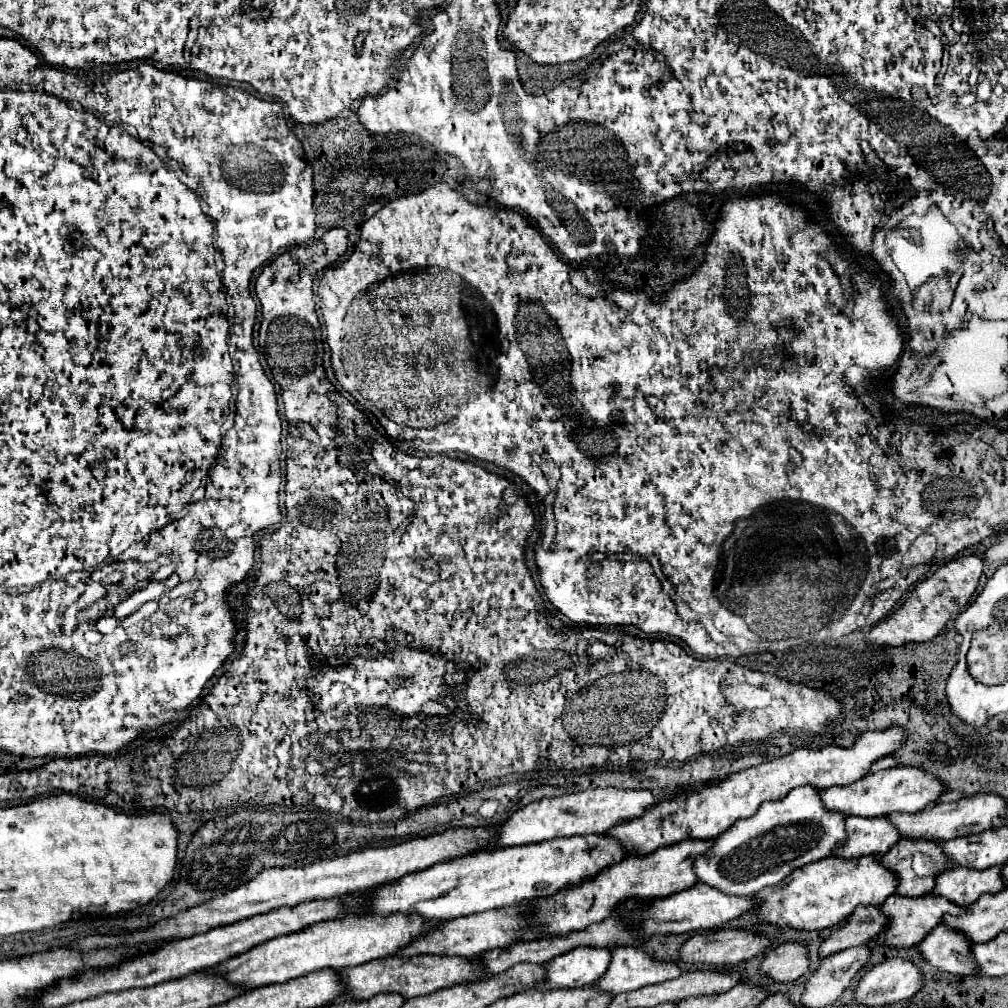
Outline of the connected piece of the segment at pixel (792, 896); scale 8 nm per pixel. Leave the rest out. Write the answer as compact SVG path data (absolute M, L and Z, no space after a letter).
M829 856L821 862L811 862L793 870L785 882L765 888L757 894L757 916L775 926L789 926L801 930L823 930L839 924L851 916L857 906L881 906L885 898L897 892L897 874L885 868L873 856L837 858Z

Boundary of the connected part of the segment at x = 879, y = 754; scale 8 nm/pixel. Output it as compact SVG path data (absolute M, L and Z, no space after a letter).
M889 726L887 730L869 730L857 736L855 744L849 748L827 746L821 750L801 748L777 760L759 764L755 768L741 770L731 774L727 780L717 782L717 786L707 786L697 790L697 794L685 794L685 798L675 798L673 802L661 802L661 806L653 806L645 818L637 818L637 822L629 822L629 826L617 826L609 834L617 834L627 846L633 846L633 856L651 854L661 846L671 846L673 842L681 842L685 838L717 838L727 828L731 828L737 820L749 818L757 812L759 804L765 800L781 800L797 786L845 786L853 784L865 774L869 774L871 766L889 754L893 754L899 746L907 742L907 730L903 726Z

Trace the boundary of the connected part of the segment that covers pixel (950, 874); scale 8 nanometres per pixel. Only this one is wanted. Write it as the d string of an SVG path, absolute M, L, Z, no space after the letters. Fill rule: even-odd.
M953 866L937 878L937 886L931 894L943 894L951 902L959 906L969 906L977 902L981 894L999 894L1007 888L1007 882L1001 876L1001 868L985 868L985 870L971 870Z

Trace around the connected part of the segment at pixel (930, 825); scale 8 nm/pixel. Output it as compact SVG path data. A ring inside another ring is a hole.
M987 792L987 794L973 794L967 798L961 798L957 802L939 802L931 810L915 812L915 814L903 814L893 812L887 818L901 830L901 834L907 838L929 838L929 840L953 840L967 834L979 834L983 830L991 830L995 820L1003 820L1007 812L1007 802L999 794Z

